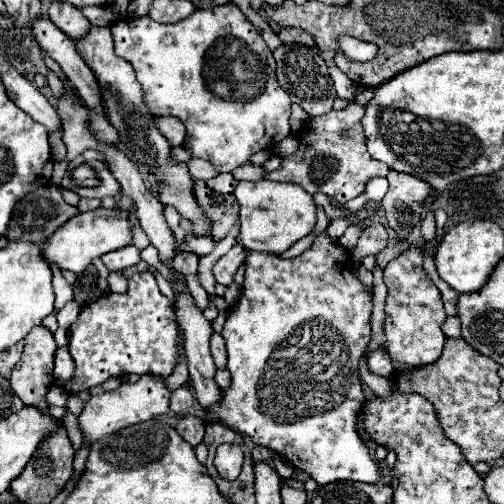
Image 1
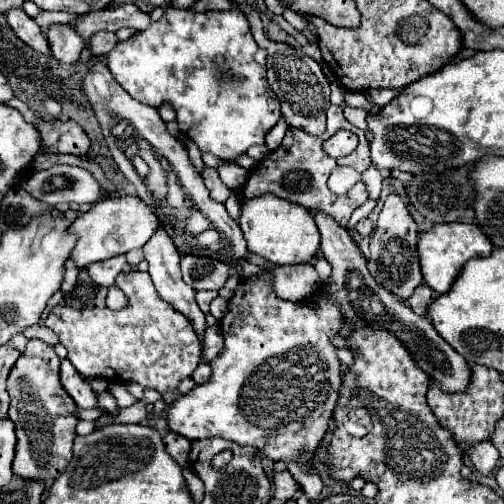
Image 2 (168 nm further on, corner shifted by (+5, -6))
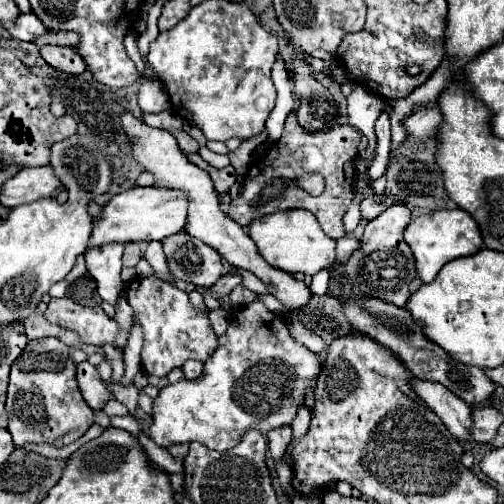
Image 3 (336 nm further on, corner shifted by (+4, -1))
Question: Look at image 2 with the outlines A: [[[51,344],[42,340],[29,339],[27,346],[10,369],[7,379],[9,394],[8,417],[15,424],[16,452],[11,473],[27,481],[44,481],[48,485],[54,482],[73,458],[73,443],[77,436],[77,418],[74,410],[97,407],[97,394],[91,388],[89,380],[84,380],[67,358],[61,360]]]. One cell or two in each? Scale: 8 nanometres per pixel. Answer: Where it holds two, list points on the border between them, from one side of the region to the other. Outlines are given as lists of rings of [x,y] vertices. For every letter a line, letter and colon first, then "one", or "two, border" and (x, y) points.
A: two, border (61, 360), (58, 370), (59, 381), (62, 388), (77, 407)

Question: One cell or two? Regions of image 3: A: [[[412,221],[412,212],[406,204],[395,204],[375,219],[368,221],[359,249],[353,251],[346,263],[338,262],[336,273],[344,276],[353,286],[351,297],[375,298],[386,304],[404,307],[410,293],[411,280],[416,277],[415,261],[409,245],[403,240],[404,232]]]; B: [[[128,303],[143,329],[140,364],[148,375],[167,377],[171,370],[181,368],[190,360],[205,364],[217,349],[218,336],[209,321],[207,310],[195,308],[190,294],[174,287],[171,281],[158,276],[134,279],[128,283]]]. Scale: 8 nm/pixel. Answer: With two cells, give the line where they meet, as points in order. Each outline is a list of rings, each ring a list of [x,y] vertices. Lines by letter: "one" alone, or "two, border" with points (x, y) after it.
A: one
B: one

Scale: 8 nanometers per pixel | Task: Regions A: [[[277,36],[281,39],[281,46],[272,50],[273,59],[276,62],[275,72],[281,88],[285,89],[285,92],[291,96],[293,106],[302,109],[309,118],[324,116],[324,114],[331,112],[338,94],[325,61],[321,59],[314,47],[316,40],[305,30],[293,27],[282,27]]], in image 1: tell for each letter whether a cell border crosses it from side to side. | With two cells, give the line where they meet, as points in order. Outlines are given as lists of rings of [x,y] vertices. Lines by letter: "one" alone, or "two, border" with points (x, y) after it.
A: two, border (281, 43), (297, 42), (313, 47)

